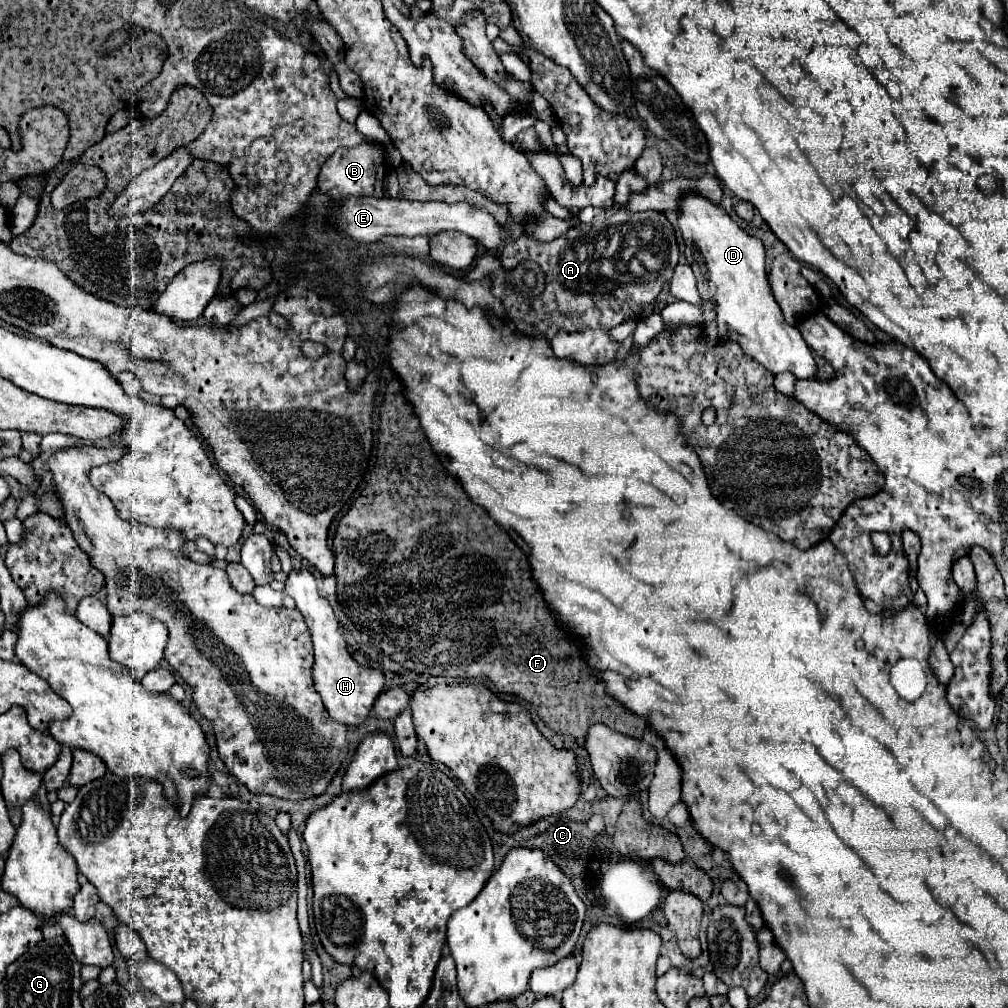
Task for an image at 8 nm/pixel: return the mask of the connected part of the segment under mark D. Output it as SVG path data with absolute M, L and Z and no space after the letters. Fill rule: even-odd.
M693 193L681 199L679 227L685 239L687 263L699 283L699 295L701 299L715 303L719 337L739 343L749 357L773 375L791 371L797 379L815 379L817 363L813 353L799 329L785 321L771 291L763 243L745 233L719 205Z

